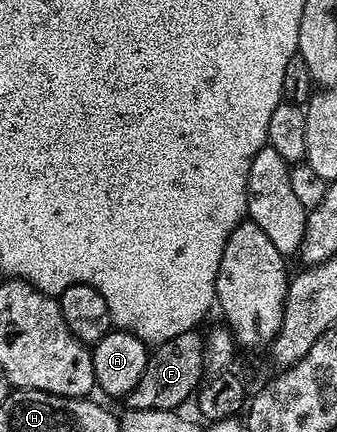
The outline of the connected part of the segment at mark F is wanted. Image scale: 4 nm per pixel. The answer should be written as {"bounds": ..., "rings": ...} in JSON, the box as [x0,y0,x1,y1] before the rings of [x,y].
{"bounds":[127,329,206,411],"rings":[[[197,329],[179,333],[179,337],[171,337],[171,341],[156,344],[147,361],[147,369],[143,369],[143,377],[139,377],[139,385],[135,385],[135,389],[131,389],[127,396],[128,406],[135,409],[176,411],[179,405],[194,398],[206,371],[205,335]]]}

